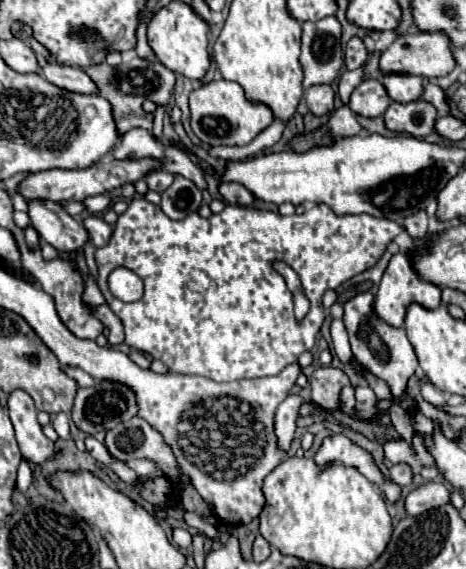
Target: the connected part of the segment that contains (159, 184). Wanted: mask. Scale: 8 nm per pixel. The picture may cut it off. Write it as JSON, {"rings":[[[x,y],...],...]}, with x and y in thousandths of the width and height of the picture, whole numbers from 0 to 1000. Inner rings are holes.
{"rings":[[[333,299],[333,302],[315,306],[311,320],[315,320],[320,334],[333,334],[333,337],[345,341],[345,337],[354,337],[354,334],[367,327],[371,306],[363,306],[363,302],[354,302],[354,299]]]}

